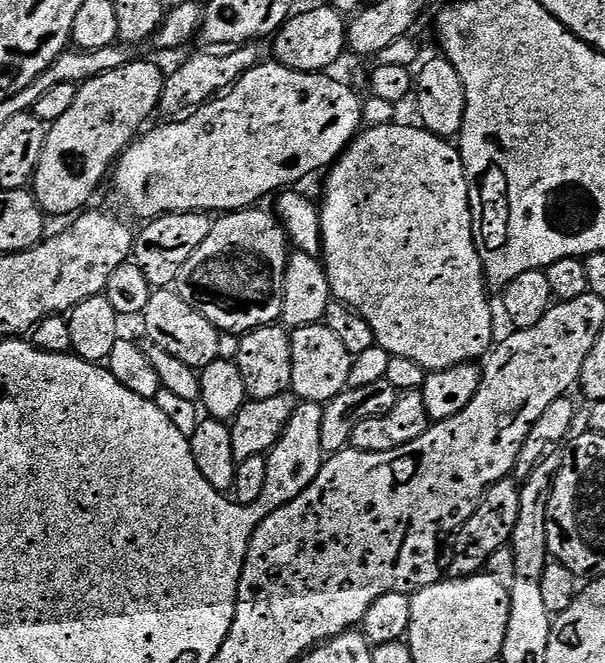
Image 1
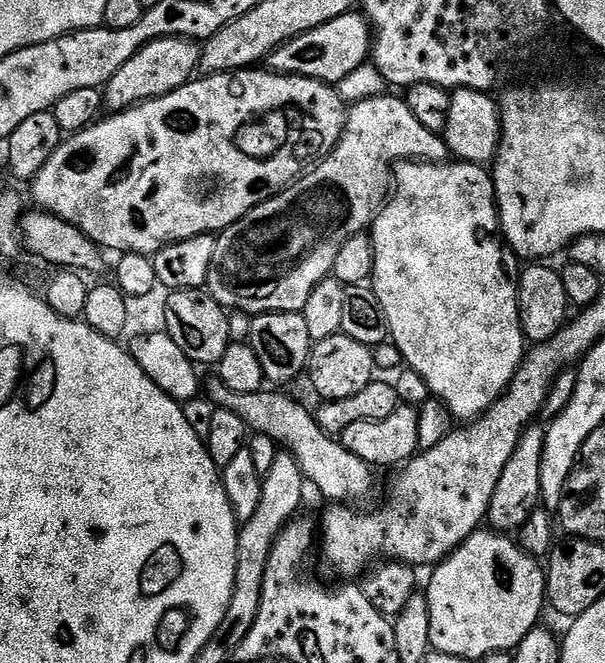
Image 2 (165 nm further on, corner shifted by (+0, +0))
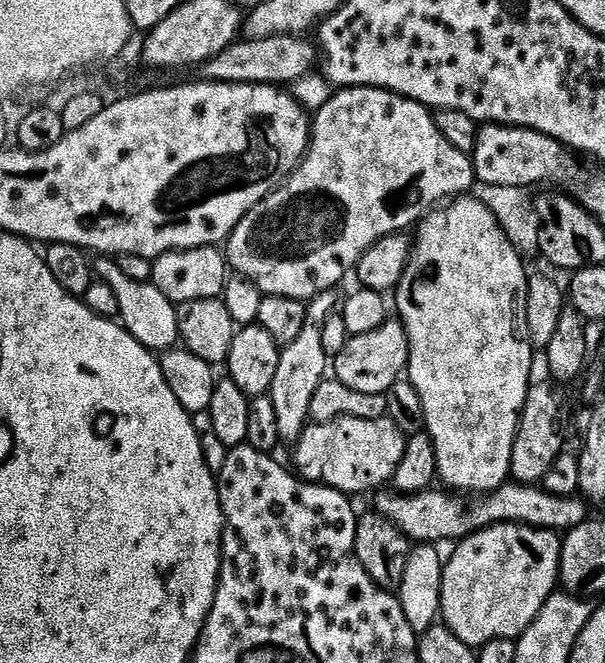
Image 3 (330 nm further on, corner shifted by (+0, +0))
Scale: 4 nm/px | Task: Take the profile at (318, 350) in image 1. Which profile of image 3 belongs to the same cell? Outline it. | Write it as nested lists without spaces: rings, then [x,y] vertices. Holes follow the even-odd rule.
[[[390,318],[378,330],[370,334],[358,334],[349,338],[344,349],[334,357],[335,379],[350,390],[359,390],[362,394],[386,394],[390,386],[405,375],[408,366],[408,335],[399,319]]]

